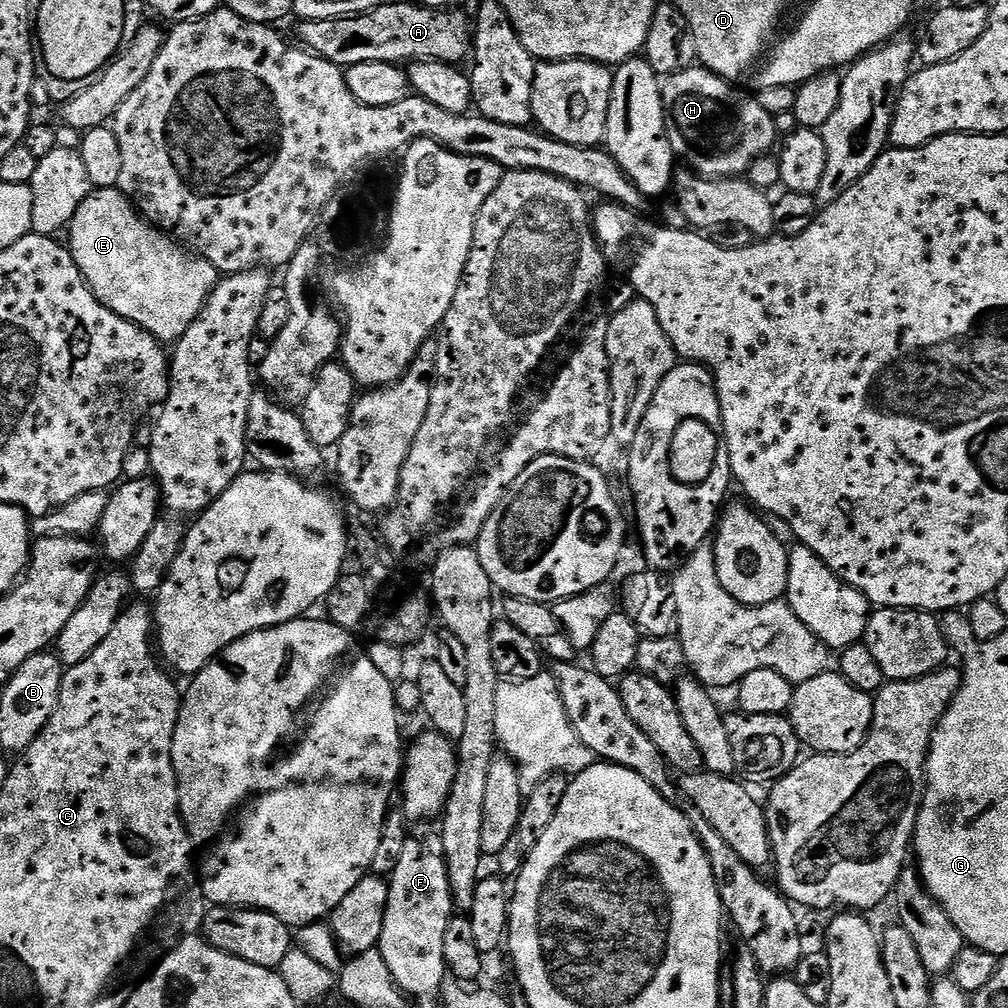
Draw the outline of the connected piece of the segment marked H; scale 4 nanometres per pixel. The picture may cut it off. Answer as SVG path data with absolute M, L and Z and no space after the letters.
M687 68L667 77L662 85L665 126L673 156L683 163L685 160L693 173L710 180L740 178L757 158L769 155L777 147L775 119L762 110L759 99L747 96L740 86L723 80L709 68Z

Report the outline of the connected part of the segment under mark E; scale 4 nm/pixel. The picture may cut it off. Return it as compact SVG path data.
M119 187L91 191L78 206L66 228L66 234L66 247L80 267L80 273L92 293L114 314L134 322L161 342L180 340L182 334L186 334L186 330L198 318L209 294L216 289L218 273L214 265L181 246L156 225L148 223Z

